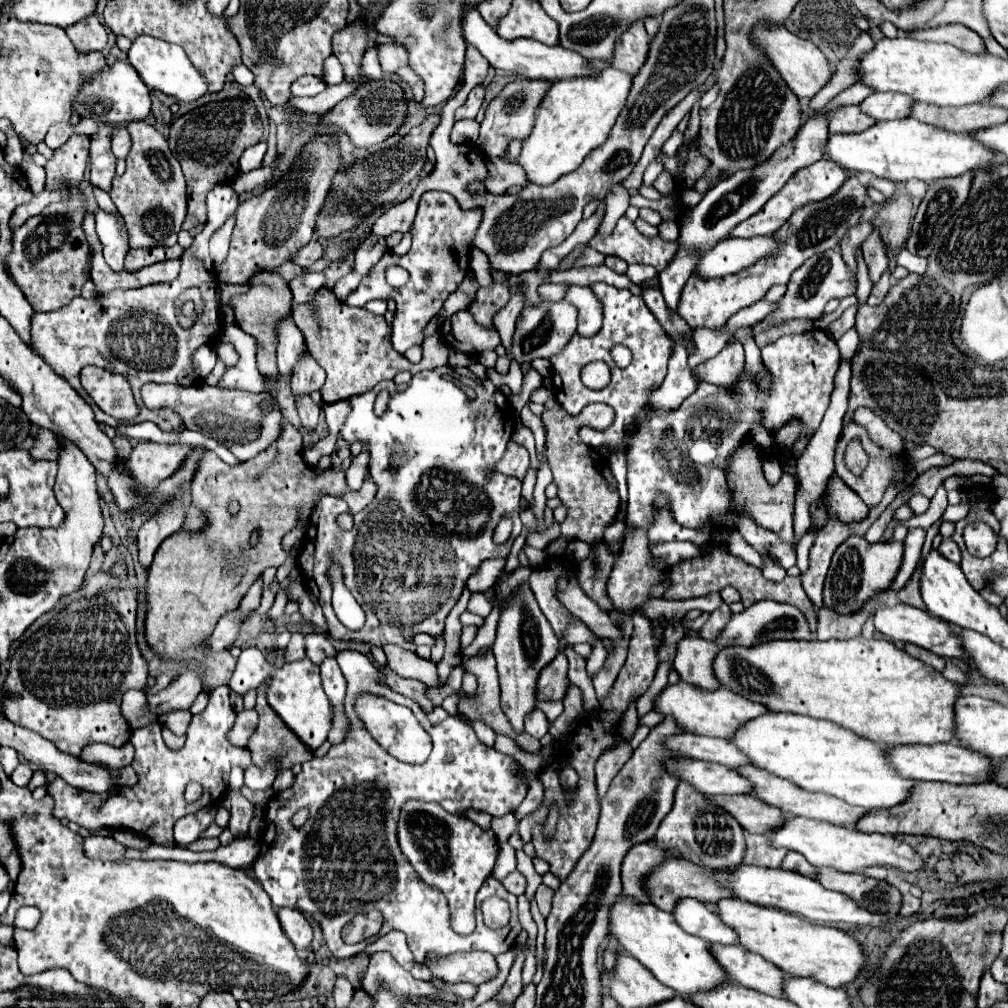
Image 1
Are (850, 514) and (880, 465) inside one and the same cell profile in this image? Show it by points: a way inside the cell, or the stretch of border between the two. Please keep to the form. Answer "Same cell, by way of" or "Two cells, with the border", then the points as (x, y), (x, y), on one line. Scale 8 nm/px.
Two cells, with the border (834, 475), (840, 476), (840, 479), (843, 479), (846, 482), (846, 485), (849, 486), (851, 490), (854, 490), (868, 507)

